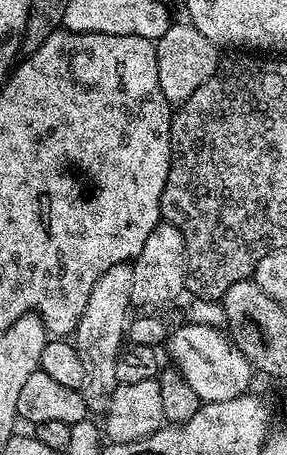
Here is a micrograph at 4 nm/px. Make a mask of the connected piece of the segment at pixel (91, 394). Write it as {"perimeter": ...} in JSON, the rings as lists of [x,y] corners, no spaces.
{"perimeter":[[[123,263],[108,267],[108,271],[100,275],[96,287],[92,287],[92,295],[88,295],[88,307],[84,307],[82,321],[72,334],[72,344],[78,349],[80,363],[84,363],[86,381],[81,390],[91,406],[101,406],[109,401],[120,384],[116,363],[128,337],[128,322],[132,317],[131,295],[131,266]]]}

